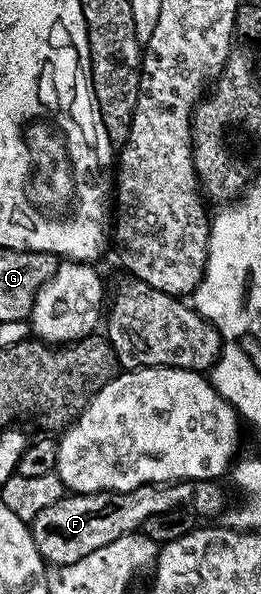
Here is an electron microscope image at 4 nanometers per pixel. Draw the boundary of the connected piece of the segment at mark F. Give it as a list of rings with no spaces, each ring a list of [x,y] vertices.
[[[216,480],[170,481],[167,485],[144,485],[131,491],[64,495],[39,511],[31,522],[35,547],[50,566],[78,564],[79,559],[91,551],[114,542],[120,536],[138,532],[151,515],[188,507],[202,518],[215,516],[221,508],[226,508],[225,493],[217,485],[220,484]]]

